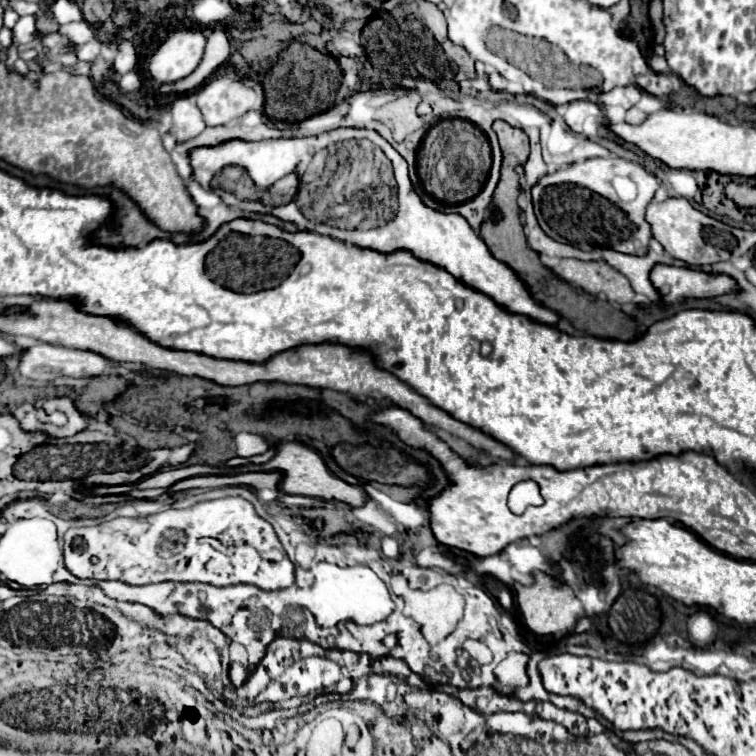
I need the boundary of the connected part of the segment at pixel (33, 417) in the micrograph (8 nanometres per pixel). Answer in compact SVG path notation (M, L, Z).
M71 398L45 400L43 408L33 408L21 418L25 430L45 430L53 438L75 436L89 426L89 418L77 410Z

